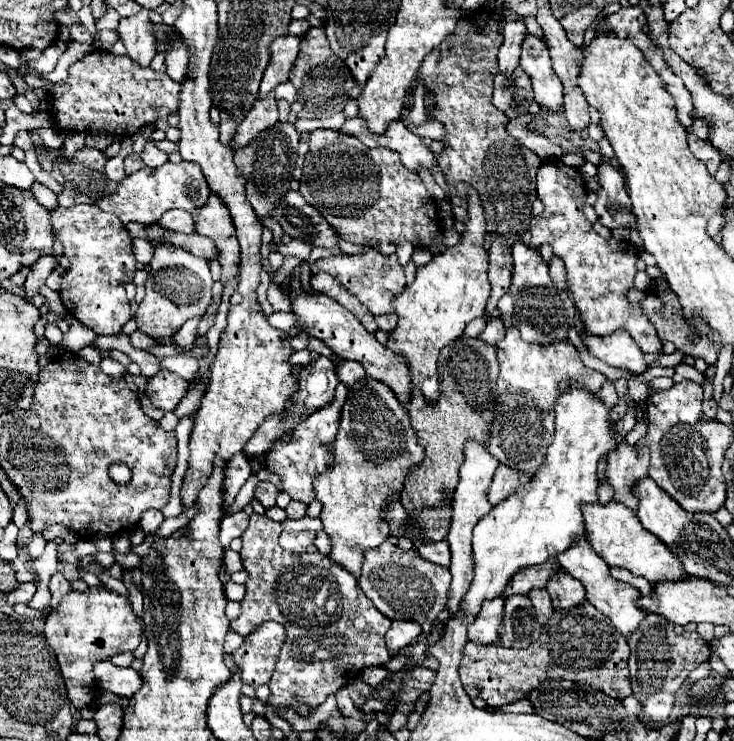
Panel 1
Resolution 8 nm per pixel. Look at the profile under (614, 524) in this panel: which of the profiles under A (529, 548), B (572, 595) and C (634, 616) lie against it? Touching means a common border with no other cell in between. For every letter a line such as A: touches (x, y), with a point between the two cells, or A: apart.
A: touches (582, 515)
B: apart
C: touches (596, 552)

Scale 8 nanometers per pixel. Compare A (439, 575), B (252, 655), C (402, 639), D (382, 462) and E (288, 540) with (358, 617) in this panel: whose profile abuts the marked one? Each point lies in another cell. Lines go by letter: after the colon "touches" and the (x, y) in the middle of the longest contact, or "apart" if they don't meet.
A: touches (371, 602)
B: touches (281, 646)
C: touches (385, 634)
D: touches (341, 567)
E: touches (286, 549)

